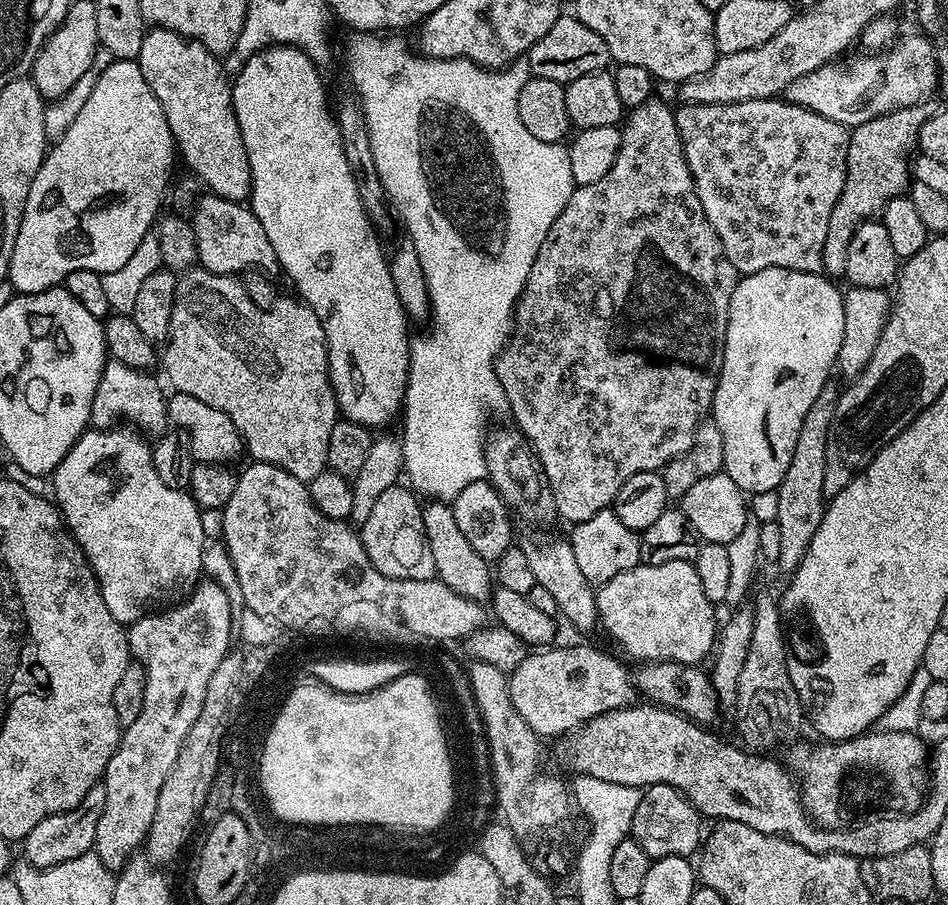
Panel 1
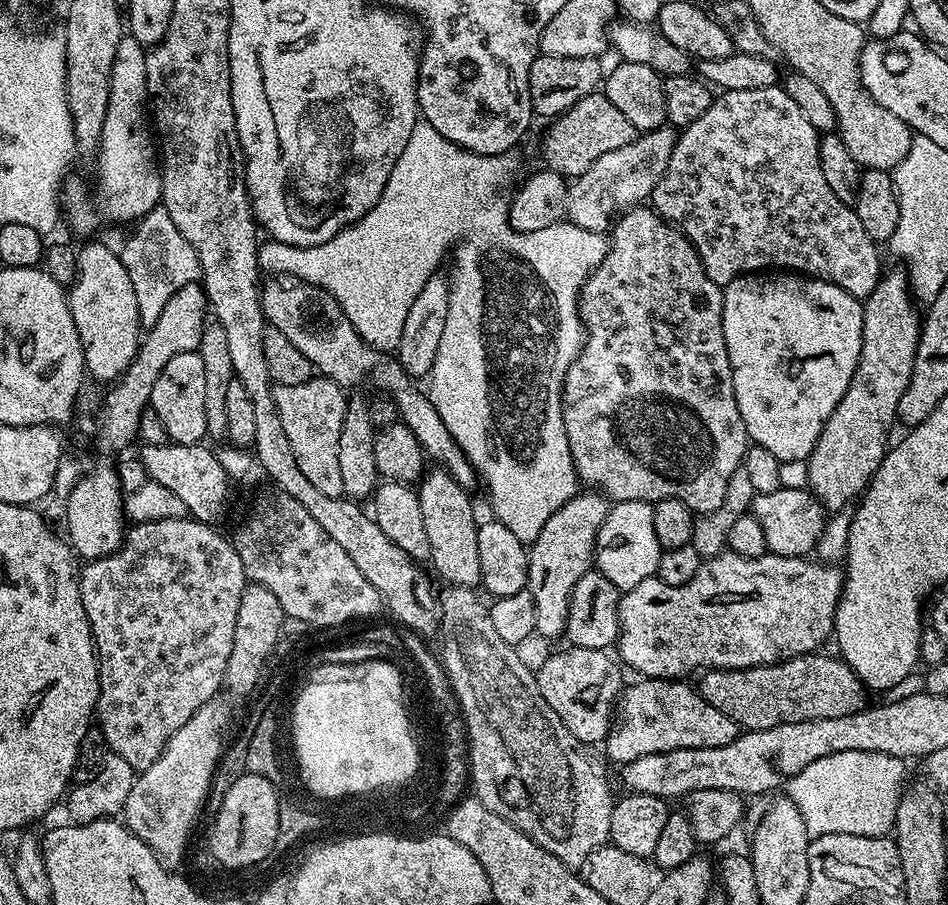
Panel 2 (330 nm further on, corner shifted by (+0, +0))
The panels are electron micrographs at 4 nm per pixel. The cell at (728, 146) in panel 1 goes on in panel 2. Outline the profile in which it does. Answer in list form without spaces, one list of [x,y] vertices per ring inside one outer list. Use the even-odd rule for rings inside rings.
[[[783,86],[759,88],[758,90],[721,91],[713,99],[710,110],[706,110],[706,114],[698,118],[698,122],[690,122],[687,128],[677,135],[676,145],[670,154],[670,162],[650,197],[651,207],[655,208],[656,213],[663,220],[679,228],[687,236],[689,242],[695,246],[698,258],[710,282],[723,286],[734,278],[756,274],[761,270],[791,270],[793,273],[803,274],[809,278],[828,280],[842,290],[846,290],[856,300],[863,302],[876,289],[882,275],[880,252],[876,249],[879,247],[877,241],[872,240],[870,234],[866,234],[862,222],[858,222],[855,207],[841,202],[834,194],[834,190],[830,190],[826,178],[822,178],[820,137],[821,133],[817,132],[814,126],[810,126],[810,122],[806,122],[802,110],[798,110],[798,102],[794,102],[794,98],[786,94]]]

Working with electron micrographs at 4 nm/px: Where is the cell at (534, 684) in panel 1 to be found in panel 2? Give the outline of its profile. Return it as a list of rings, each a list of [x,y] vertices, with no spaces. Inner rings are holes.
[[[640,678],[637,681],[637,684],[632,684],[629,688],[627,685],[621,691],[612,729],[608,731],[602,745],[602,752],[605,752],[603,755],[608,755],[617,766],[629,764],[638,758],[646,758],[646,754],[658,754],[679,748],[713,748],[734,742],[738,735],[738,725],[718,710],[714,710],[714,706],[707,704],[693,685],[691,688],[688,682],[655,678]]]

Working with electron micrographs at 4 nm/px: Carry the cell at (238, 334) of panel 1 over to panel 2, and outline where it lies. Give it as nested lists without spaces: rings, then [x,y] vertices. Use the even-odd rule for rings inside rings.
[[[313,378],[302,382],[302,386],[279,386],[274,395],[286,438],[290,438],[302,474],[306,474],[322,494],[343,497],[342,474],[338,467],[338,434],[342,434],[348,405],[345,389],[339,388],[332,380]]]

